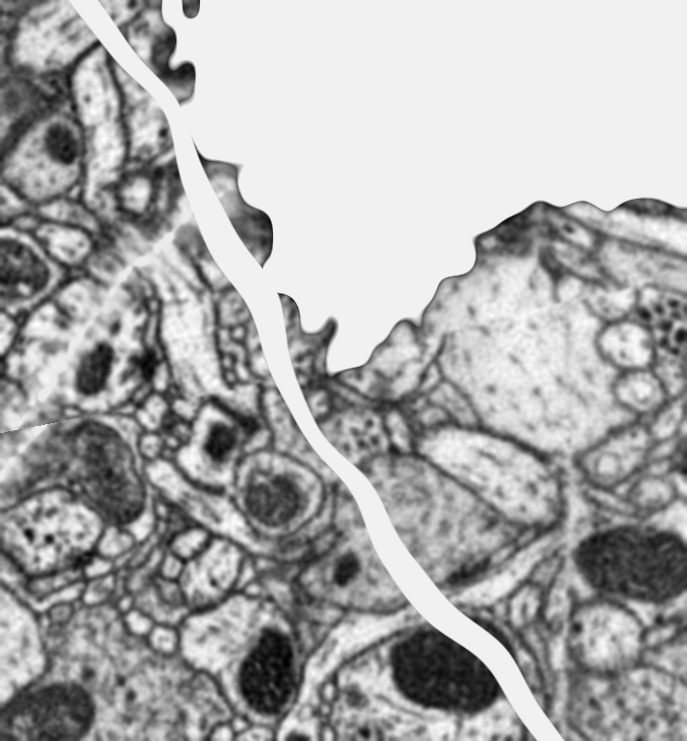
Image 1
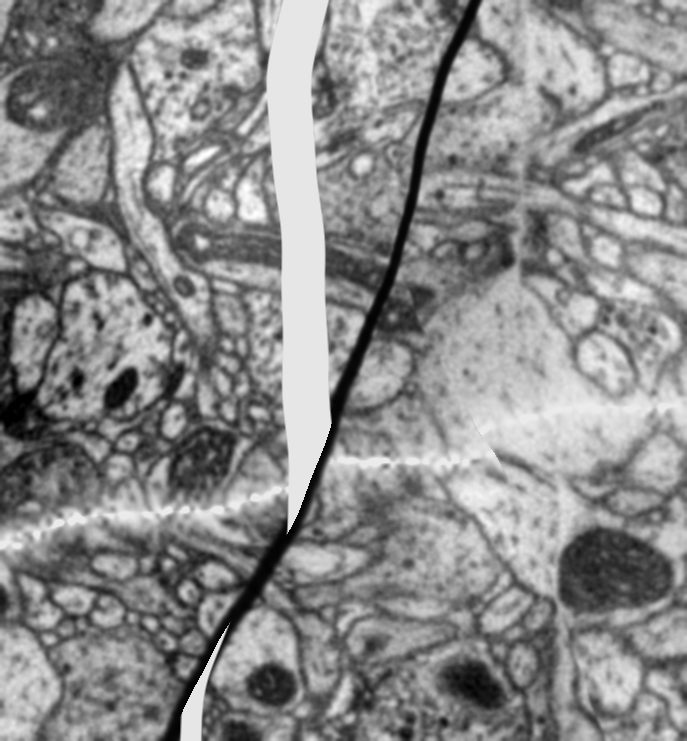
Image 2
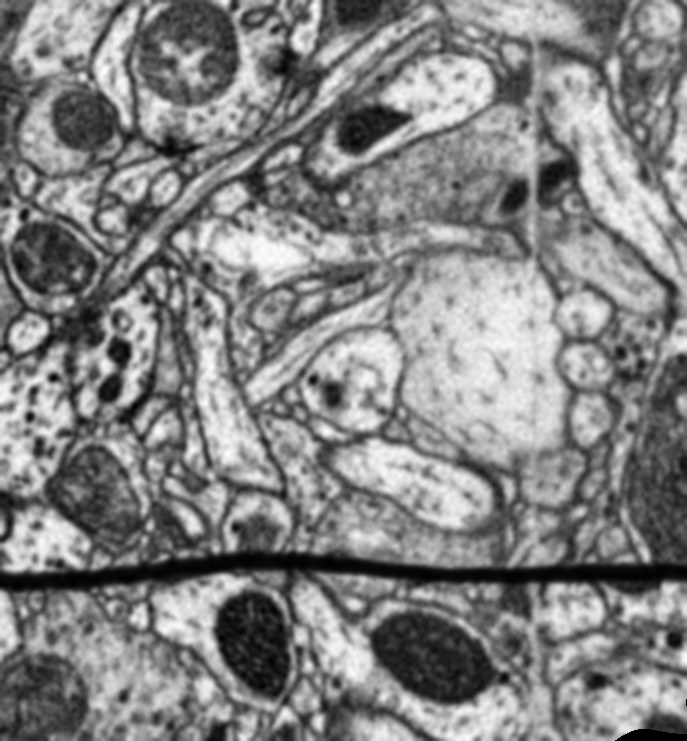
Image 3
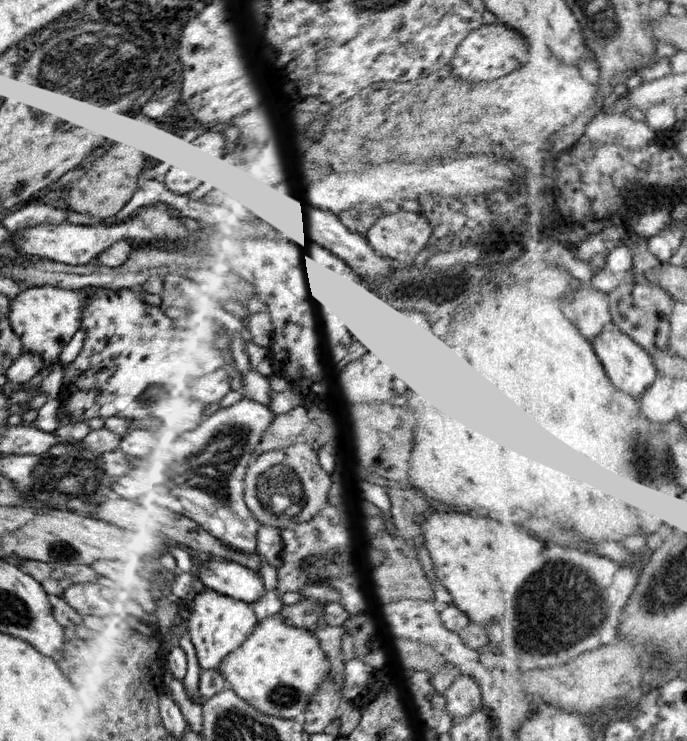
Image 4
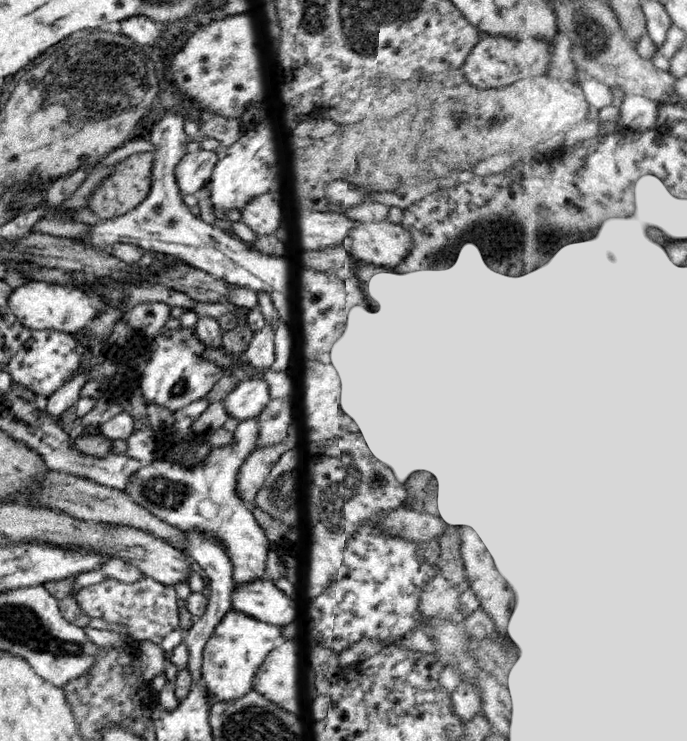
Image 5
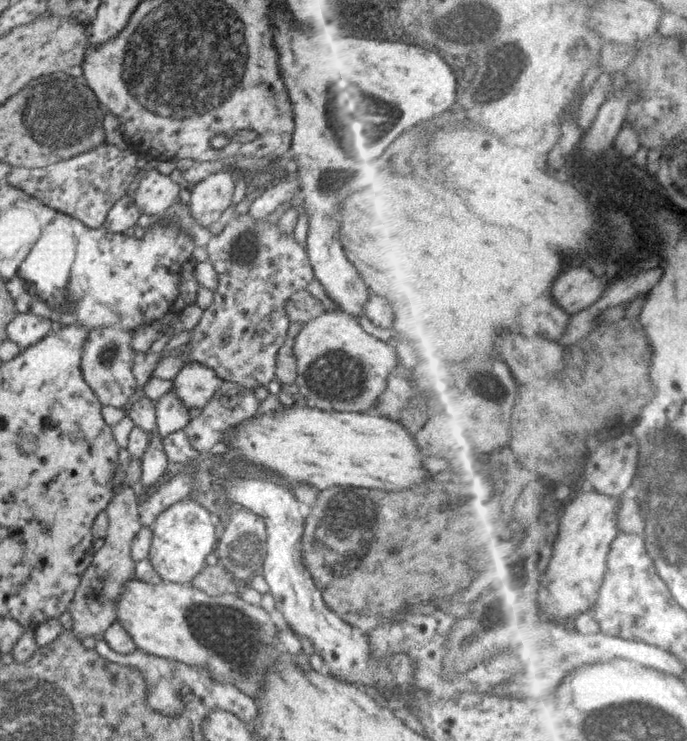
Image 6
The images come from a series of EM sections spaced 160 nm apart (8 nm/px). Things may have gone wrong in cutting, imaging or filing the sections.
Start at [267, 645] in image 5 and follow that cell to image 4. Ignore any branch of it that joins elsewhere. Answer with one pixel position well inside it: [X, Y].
[215, 625]

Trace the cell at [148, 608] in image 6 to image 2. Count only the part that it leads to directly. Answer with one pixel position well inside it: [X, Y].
[248, 660]

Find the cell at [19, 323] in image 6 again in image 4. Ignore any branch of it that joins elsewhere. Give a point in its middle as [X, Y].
[44, 319]

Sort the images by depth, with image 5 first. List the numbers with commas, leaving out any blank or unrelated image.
5, 4, 2, 1, 3, 6

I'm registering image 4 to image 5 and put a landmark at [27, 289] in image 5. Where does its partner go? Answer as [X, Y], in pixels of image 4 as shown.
[20, 299]

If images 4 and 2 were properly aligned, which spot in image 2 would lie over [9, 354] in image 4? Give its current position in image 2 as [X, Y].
[8, 346]

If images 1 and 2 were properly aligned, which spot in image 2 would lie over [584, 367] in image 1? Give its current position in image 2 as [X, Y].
[545, 374]

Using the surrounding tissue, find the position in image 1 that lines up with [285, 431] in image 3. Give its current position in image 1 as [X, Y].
[313, 402]

